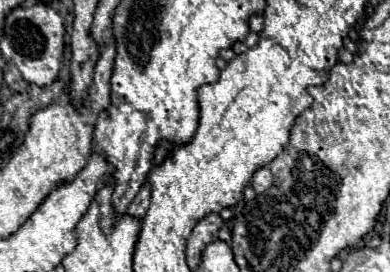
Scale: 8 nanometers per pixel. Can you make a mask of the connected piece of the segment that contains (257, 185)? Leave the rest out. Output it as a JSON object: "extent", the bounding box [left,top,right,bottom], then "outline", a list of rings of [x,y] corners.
{"extent":[252,166,272,194],"outline":[[[264,166],[264,168],[256,170],[256,174],[252,176],[252,188],[254,188],[254,192],[256,192],[256,194],[262,194],[262,192],[266,192],[270,186],[272,186],[272,172],[270,172],[270,168]]]}

